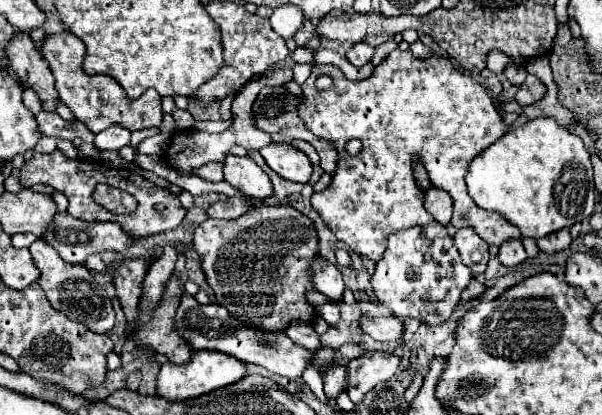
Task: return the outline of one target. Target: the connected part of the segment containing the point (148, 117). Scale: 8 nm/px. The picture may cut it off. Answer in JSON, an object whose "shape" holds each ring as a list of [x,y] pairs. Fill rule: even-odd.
{"shape":[[[64,30],[60,34],[48,36],[44,40],[44,44],[40,46],[40,50],[56,78],[56,88],[58,88],[60,100],[72,110],[72,114],[78,120],[82,120],[88,126],[88,130],[100,132],[116,122],[130,130],[142,130],[142,128],[162,124],[162,104],[160,104],[162,98],[158,96],[158,92],[148,90],[140,98],[132,100],[126,96],[126,92],[122,92],[122,86],[118,86],[118,84],[114,84],[114,80],[110,80],[110,76],[90,76],[90,74],[82,72],[82,60],[86,56],[86,46],[72,32]]]}

